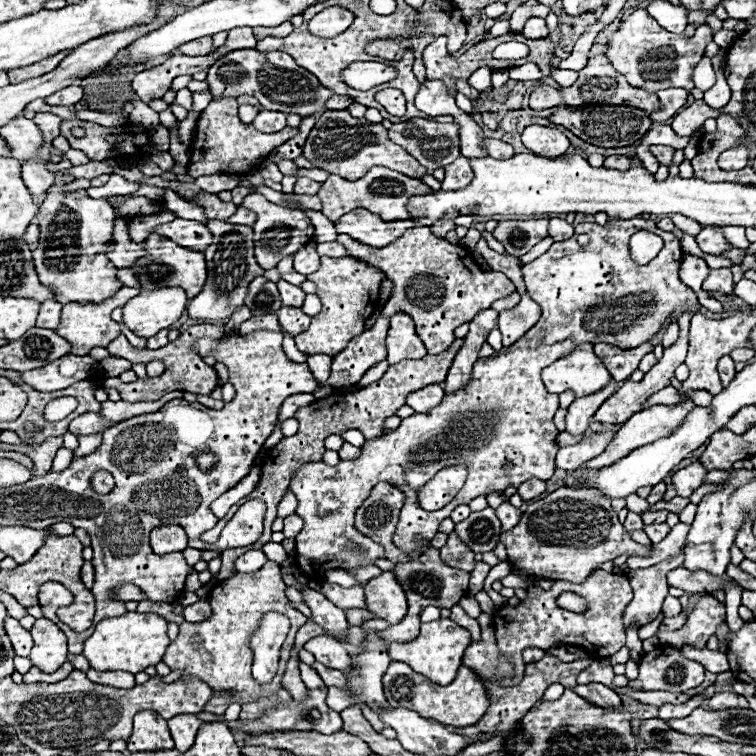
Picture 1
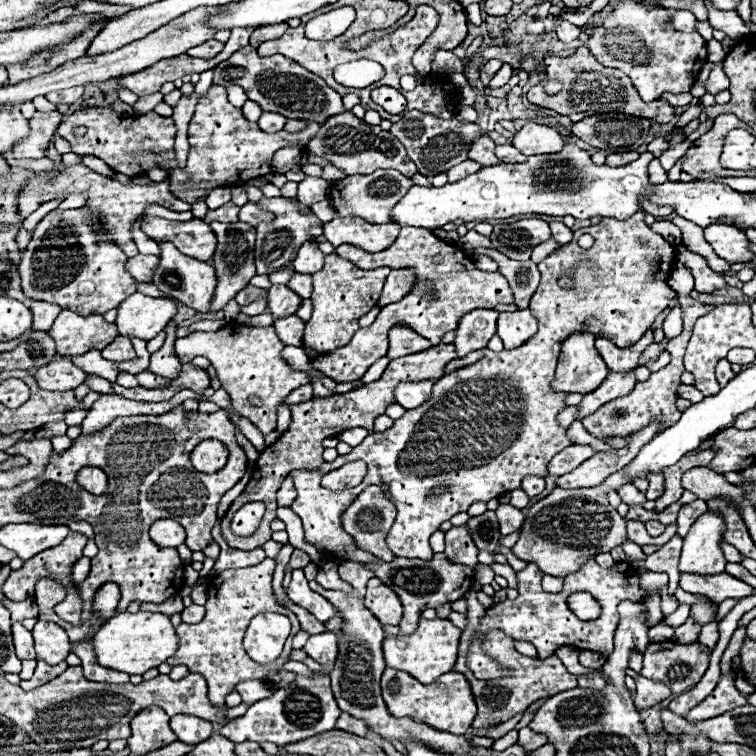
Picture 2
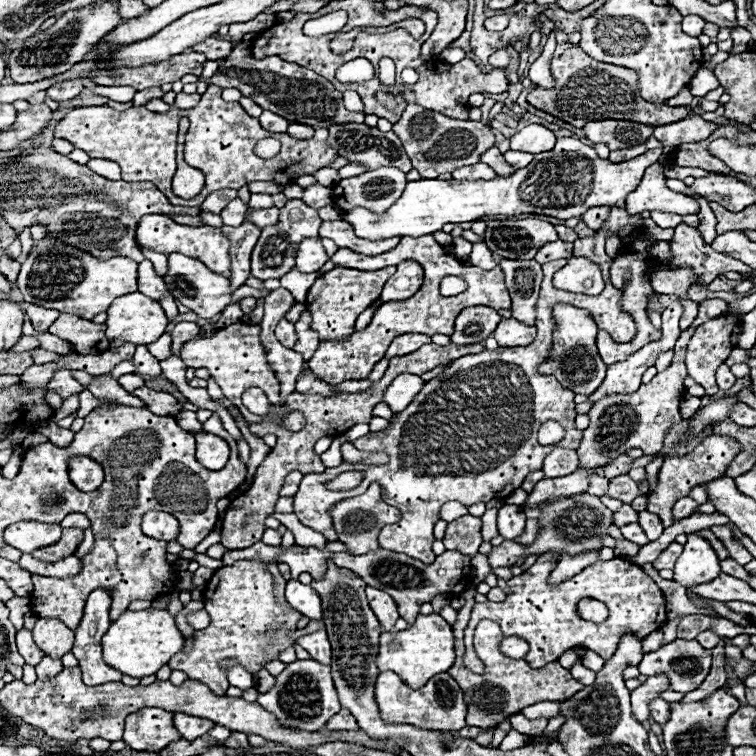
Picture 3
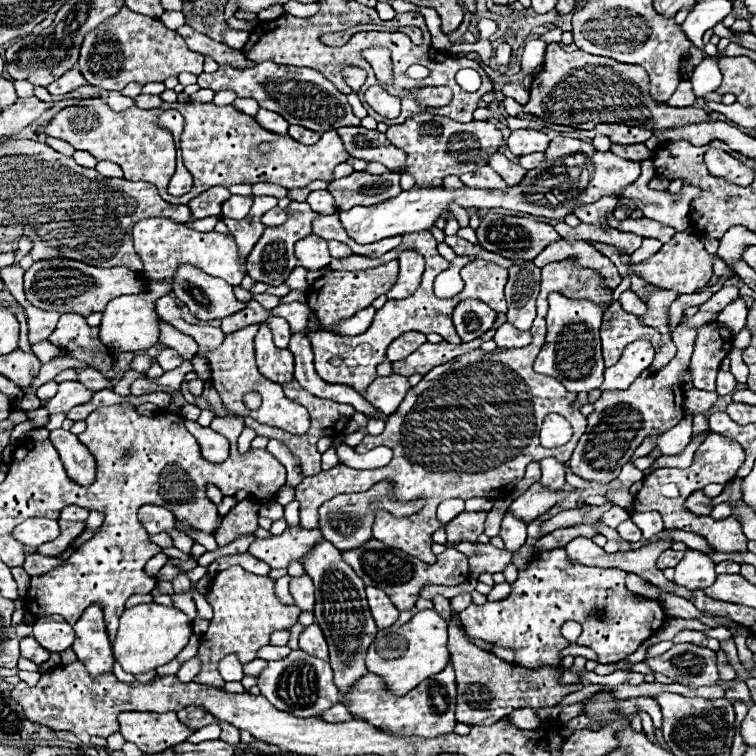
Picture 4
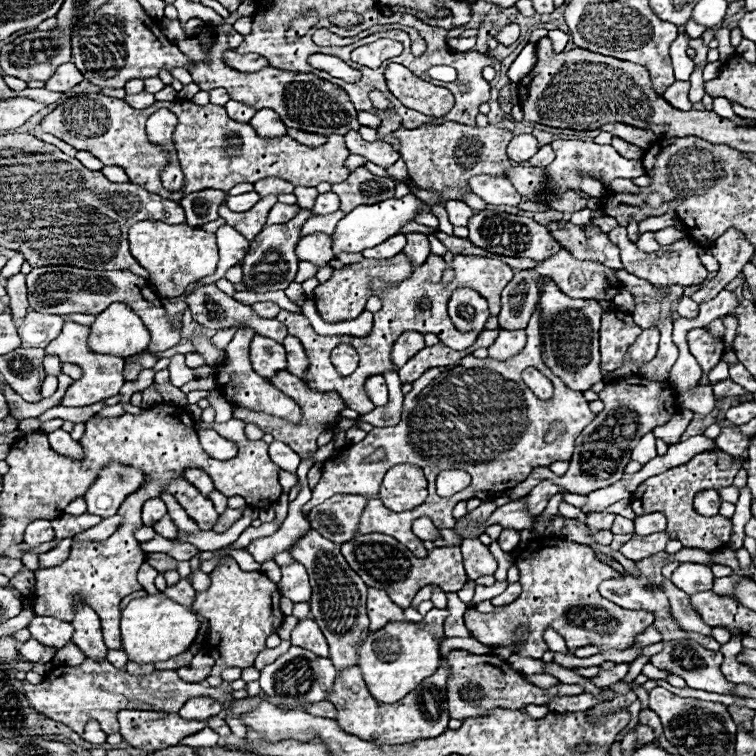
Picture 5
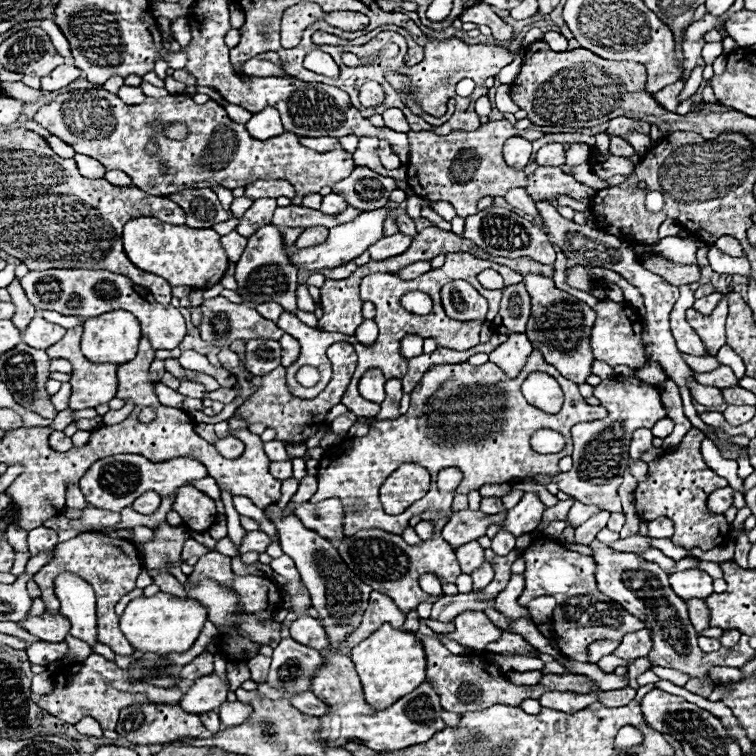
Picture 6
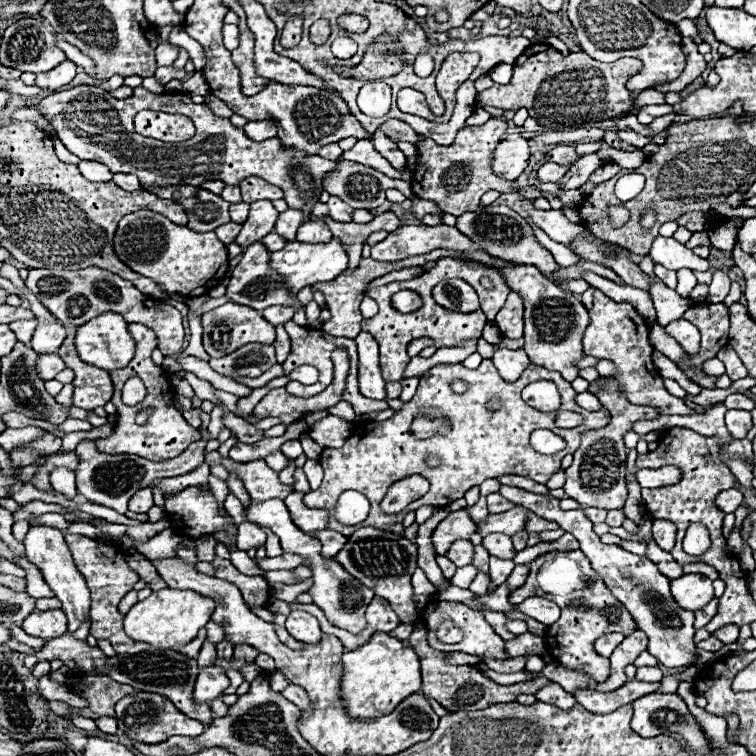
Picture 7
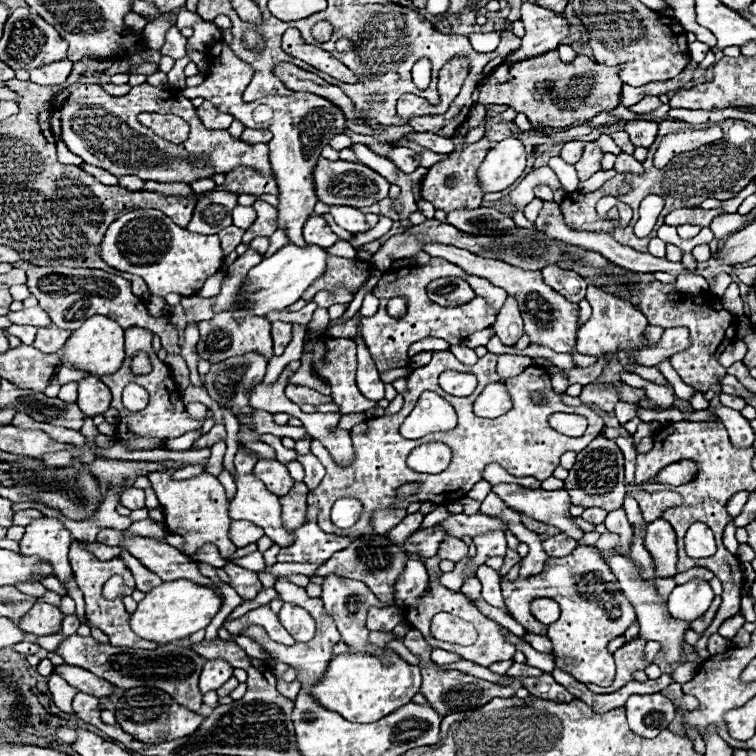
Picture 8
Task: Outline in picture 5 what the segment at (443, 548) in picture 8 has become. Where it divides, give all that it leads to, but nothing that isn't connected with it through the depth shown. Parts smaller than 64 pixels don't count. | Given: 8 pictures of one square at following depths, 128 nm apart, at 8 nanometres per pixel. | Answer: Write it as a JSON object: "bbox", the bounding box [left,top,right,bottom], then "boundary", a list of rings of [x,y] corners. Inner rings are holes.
{"bbox":[460,538,498,580],"boundary":[[[478,538],[462,540],[460,548],[462,548],[462,556],[464,556],[466,574],[470,580],[476,580],[480,576],[492,576],[496,572],[496,568],[498,568],[496,558],[488,550],[488,546],[484,546]]]}

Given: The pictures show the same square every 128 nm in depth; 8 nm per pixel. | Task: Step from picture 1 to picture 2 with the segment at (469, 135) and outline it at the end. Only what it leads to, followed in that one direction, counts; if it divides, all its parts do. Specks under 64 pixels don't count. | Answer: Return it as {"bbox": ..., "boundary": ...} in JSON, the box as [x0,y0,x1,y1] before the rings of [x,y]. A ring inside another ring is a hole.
{"bbox":[468,134,498,166],"boundary":[[[482,134],[482,136],[478,136],[472,142],[468,158],[474,160],[474,162],[478,162],[478,164],[482,164],[482,166],[486,166],[486,164],[498,164],[498,158],[494,156],[494,146],[496,144],[492,142],[492,138],[488,138],[486,134]]]}

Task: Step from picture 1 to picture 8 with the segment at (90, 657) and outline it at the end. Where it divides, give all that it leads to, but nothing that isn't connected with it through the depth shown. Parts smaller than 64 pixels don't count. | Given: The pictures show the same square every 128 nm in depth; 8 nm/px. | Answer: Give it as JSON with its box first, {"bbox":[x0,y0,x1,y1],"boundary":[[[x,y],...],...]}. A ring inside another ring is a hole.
{"bbox":[130,580,222,644],"boundary":[[[174,580],[174,582],[164,582],[158,588],[150,590],[144,600],[138,602],[136,612],[130,618],[130,628],[136,636],[158,642],[158,644],[172,644],[176,640],[184,640],[190,634],[204,630],[212,616],[220,610],[222,598],[206,586],[188,582],[188,580]]]}

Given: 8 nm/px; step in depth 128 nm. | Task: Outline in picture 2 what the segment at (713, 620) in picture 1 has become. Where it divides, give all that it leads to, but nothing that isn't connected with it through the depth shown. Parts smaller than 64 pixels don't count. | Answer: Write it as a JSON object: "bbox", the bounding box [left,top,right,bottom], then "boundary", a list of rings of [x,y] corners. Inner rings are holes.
{"bbox":[690,602,716,626],"boundary":[[[698,602],[690,610],[690,616],[696,620],[698,626],[706,626],[708,622],[712,622],[714,614],[716,614],[716,608],[710,602]]]}

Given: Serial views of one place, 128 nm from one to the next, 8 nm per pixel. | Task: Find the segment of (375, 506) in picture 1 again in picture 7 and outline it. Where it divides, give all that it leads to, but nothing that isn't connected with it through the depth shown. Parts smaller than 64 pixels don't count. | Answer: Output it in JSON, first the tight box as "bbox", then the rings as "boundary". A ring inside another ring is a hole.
{"bbox":[284,474,430,534],"boundary":[[[412,474],[398,482],[394,482],[380,503],[381,509],[387,514],[402,512],[410,502],[422,498],[428,492],[430,484],[424,476]],[[290,492],[290,496],[286,496],[286,500],[284,500],[294,524],[298,524],[298,528],[302,528],[302,532],[310,532],[310,534],[326,530],[328,512],[324,508],[304,506],[302,496],[304,496],[302,492]]]}

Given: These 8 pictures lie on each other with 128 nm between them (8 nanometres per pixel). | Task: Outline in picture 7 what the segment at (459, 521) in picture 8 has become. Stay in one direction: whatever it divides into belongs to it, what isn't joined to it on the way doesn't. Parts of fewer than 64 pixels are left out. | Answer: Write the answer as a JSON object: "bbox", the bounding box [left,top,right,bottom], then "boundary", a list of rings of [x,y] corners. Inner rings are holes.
{"bbox":[478,506,530,536],"boundary":[[[516,506],[502,514],[490,514],[484,524],[478,524],[478,534],[488,536],[490,532],[506,532],[508,536],[514,536],[516,532],[526,530],[528,512],[530,510],[524,506]]]}

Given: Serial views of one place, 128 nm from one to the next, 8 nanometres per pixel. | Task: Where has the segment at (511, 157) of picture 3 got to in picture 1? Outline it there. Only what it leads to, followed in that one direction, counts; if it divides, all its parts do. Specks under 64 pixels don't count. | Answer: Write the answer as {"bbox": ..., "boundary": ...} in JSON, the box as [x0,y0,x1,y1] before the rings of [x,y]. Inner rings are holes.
{"bbox":[484,138,514,160],"boundary":[[[486,138],[486,142],[484,142],[484,150],[490,154],[490,156],[498,156],[500,160],[502,158],[510,158],[512,154],[514,154],[514,150],[512,150],[512,146],[510,144],[506,144],[506,142],[502,142],[502,140],[494,140],[494,138]]]}

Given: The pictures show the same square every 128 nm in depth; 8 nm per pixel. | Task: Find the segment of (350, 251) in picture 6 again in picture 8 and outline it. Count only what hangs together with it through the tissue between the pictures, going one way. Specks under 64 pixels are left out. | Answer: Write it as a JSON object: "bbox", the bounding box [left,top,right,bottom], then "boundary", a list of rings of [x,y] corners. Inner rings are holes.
{"bbox":[242,244,330,316],"boundary":[[[316,244],[282,246],[276,254],[272,254],[270,258],[264,258],[262,264],[250,270],[250,284],[246,284],[246,290],[250,292],[250,300],[248,300],[250,306],[242,306],[242,310],[252,310],[256,316],[266,316],[272,310],[288,308],[304,294],[304,290],[314,280],[318,280],[326,272],[328,256],[330,254]]]}

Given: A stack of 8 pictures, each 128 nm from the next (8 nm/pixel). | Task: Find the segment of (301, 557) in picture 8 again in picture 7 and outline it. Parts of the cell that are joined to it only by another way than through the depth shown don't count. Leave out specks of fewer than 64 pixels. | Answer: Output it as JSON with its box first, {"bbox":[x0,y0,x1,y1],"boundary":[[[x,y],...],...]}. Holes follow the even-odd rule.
{"bbox":[256,530,346,570],"boundary":[[[322,530],[322,532],[316,532],[314,536],[322,540],[322,556],[336,556],[338,550],[342,550],[342,546],[346,544],[346,536],[334,530]],[[284,552],[282,556],[276,556],[274,558],[265,557],[264,560],[256,560],[256,562],[258,562],[258,566],[262,570],[294,570],[296,566],[302,564],[302,558]]]}

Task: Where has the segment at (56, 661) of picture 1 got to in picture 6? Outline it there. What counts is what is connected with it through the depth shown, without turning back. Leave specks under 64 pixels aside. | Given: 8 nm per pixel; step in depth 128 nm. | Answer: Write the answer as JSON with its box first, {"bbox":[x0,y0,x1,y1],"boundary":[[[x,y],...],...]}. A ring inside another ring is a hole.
{"bbox":[22,614,70,642],"boundary":[[[42,614],[42,616],[28,616],[22,622],[22,628],[28,630],[42,642],[62,642],[70,632],[70,622],[58,614]]]}

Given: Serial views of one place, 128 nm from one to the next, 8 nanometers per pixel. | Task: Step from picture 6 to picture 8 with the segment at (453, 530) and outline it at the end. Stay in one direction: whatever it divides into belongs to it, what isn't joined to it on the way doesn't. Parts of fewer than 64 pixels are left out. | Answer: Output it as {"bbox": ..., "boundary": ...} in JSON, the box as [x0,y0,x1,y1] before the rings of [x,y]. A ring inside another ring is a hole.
{"bbox":[404,526,448,558],"boundary":[[[432,526],[432,528],[426,528],[426,530],[418,530],[416,534],[412,534],[404,542],[404,548],[406,548],[406,552],[420,554],[422,558],[432,558],[432,556],[438,554],[438,546],[446,536],[448,536],[448,532],[442,526]]]}

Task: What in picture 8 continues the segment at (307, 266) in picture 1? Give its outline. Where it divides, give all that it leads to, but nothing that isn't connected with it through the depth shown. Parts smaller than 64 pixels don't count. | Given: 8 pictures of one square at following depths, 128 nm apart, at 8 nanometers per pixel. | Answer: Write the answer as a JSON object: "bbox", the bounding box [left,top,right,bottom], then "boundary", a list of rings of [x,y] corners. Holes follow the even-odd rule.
{"bbox":[304,216,340,248],"boundary":[[[310,216],[308,222],[304,224],[304,240],[306,240],[306,244],[318,244],[322,248],[330,248],[340,238],[330,230],[330,226],[326,224],[324,218]]]}

